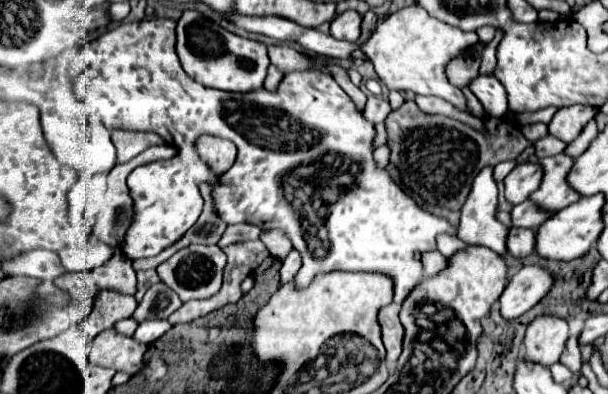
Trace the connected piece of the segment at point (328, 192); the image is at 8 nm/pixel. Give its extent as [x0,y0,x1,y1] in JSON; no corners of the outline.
[71,18,457,304]

